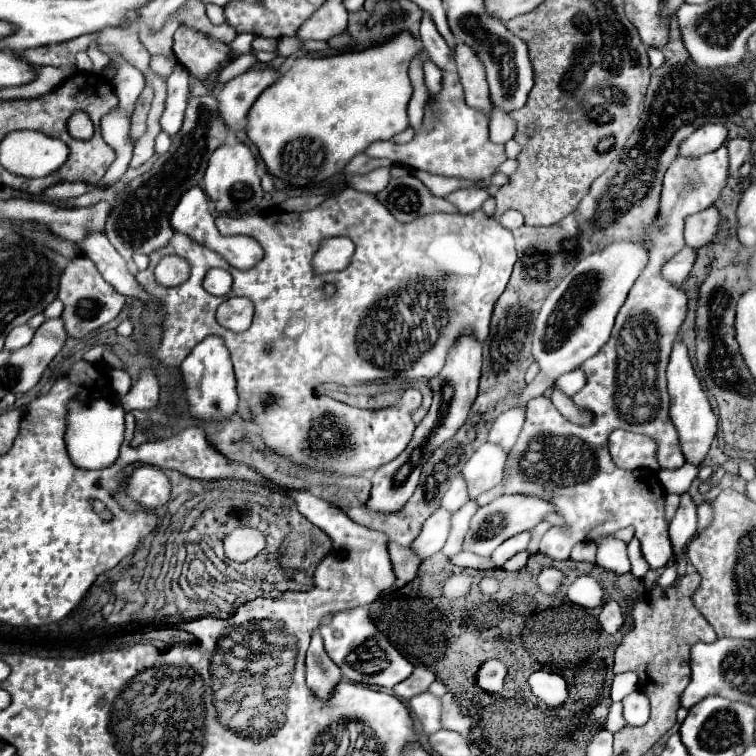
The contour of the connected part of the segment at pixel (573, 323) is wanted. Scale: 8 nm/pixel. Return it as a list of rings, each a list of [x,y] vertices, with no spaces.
[[[623,239],[605,247],[603,251],[583,257],[573,267],[573,271],[543,301],[543,307],[537,315],[533,333],[533,357],[539,363],[539,373],[535,381],[527,385],[517,405],[525,407],[531,397],[543,395],[545,389],[553,387],[557,377],[581,367],[581,363],[599,353],[599,349],[609,341],[615,315],[619,313],[629,289],[645,265],[645,245],[639,239]]]

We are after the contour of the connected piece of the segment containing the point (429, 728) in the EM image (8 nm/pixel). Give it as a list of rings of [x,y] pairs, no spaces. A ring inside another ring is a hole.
[[[421,693],[409,701],[409,709],[413,717],[419,721],[421,731],[431,735],[441,729],[441,699],[433,693]]]

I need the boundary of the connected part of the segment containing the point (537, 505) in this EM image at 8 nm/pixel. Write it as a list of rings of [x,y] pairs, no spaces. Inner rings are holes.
[[[501,495],[495,501],[491,501],[485,507],[479,507],[475,517],[471,519],[469,533],[465,537],[465,549],[471,553],[477,553],[481,557],[489,557],[503,541],[509,537],[531,531],[537,527],[547,513],[555,513],[555,507],[549,501],[543,501],[543,497],[537,495]]]

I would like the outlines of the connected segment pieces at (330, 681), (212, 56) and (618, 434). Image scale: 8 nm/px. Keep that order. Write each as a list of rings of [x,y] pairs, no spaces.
[[[315,631],[311,637],[311,645],[307,649],[307,685],[317,697],[327,699],[327,695],[333,691],[333,687],[339,681],[341,681],[341,671],[325,653],[323,639]]]
[[[181,27],[175,33],[173,51],[179,63],[185,65],[185,69],[193,77],[197,77],[207,89],[213,87],[209,83],[217,81],[221,65],[227,63],[230,57],[228,45],[213,41],[207,35],[195,29],[187,29],[187,27]]]
[[[615,429],[609,437],[609,451],[621,469],[659,469],[659,461],[655,461],[657,445],[647,435]]]

